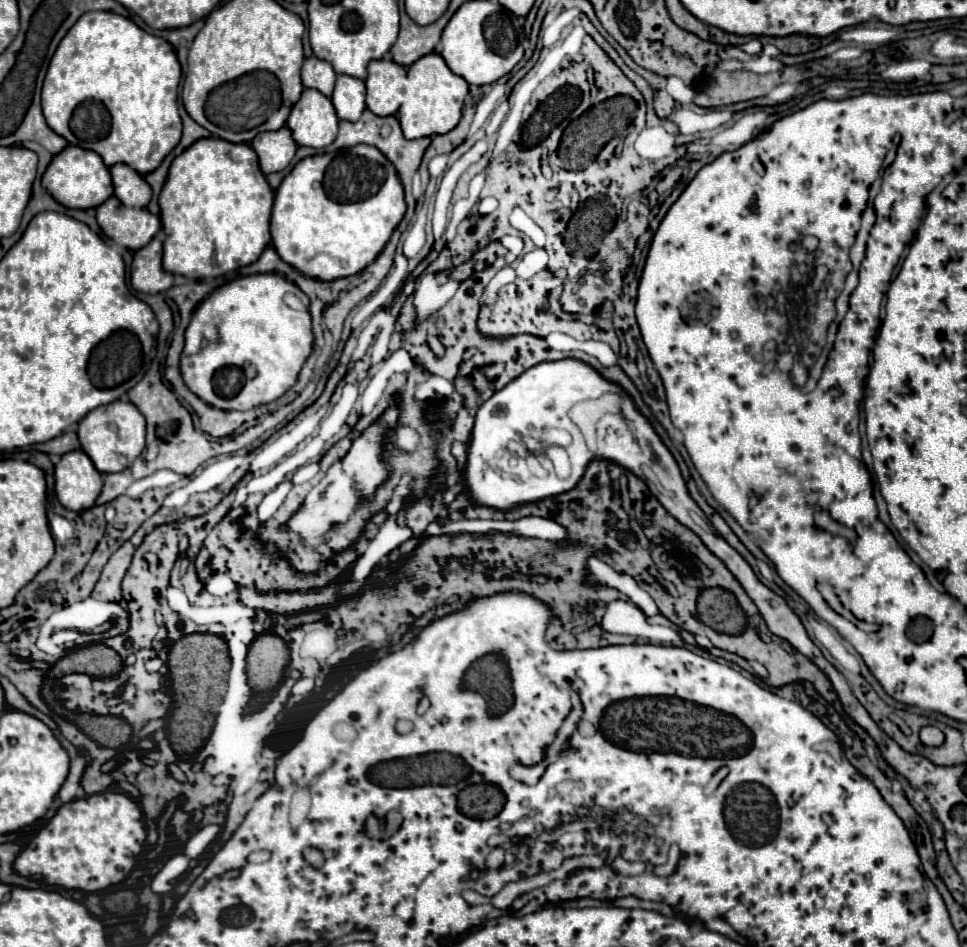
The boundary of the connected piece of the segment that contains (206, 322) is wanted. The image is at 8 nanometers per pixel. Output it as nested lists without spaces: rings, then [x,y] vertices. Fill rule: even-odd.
[[[257,273],[217,287],[197,305],[185,331],[181,375],[207,405],[247,411],[279,399],[297,383],[303,363],[313,351],[313,329],[307,305],[301,311],[291,309],[283,301],[287,293],[309,303],[293,281],[279,273]],[[225,395],[233,395],[233,399],[225,399]]]

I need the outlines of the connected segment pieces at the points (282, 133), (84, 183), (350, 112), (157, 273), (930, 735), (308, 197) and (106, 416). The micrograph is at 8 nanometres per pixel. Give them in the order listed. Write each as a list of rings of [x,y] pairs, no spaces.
[[[289,127],[259,133],[251,141],[251,147],[255,149],[255,153],[259,157],[261,171],[265,175],[283,171],[291,163],[291,159],[295,157],[295,151],[297,151],[297,143],[293,141]]]
[[[67,145],[61,153],[53,157],[47,171],[43,173],[41,185],[65,207],[75,209],[91,209],[101,205],[113,195],[113,181],[111,181],[110,167],[107,167],[97,153],[89,149],[81,149],[75,145]]]
[[[337,75],[337,85],[331,101],[339,119],[357,121],[365,111],[365,83],[349,75]]]
[[[153,237],[149,245],[135,251],[131,263],[131,287],[139,293],[161,293],[173,285],[173,273],[163,269],[163,243]]]
[[[923,727],[921,729],[921,741],[929,747],[939,747],[945,741],[945,735],[937,727]]]
[[[355,145],[333,155],[305,157],[293,167],[279,189],[273,189],[271,237],[285,263],[307,277],[335,281],[363,271],[381,253],[405,209],[403,185],[393,163],[377,147]]]
[[[113,401],[89,411],[79,421],[79,443],[83,451],[91,457],[93,465],[101,473],[115,473],[131,465],[145,449],[145,417],[129,401]]]

